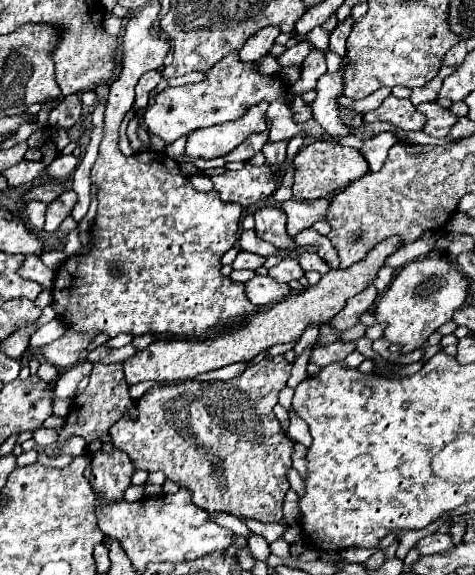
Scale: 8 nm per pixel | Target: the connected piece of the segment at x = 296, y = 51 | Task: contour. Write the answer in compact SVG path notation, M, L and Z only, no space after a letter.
M301 42L287 48L281 56L277 56L277 62L279 66L295 66L301 64L307 58L307 54L309 54L309 42Z

